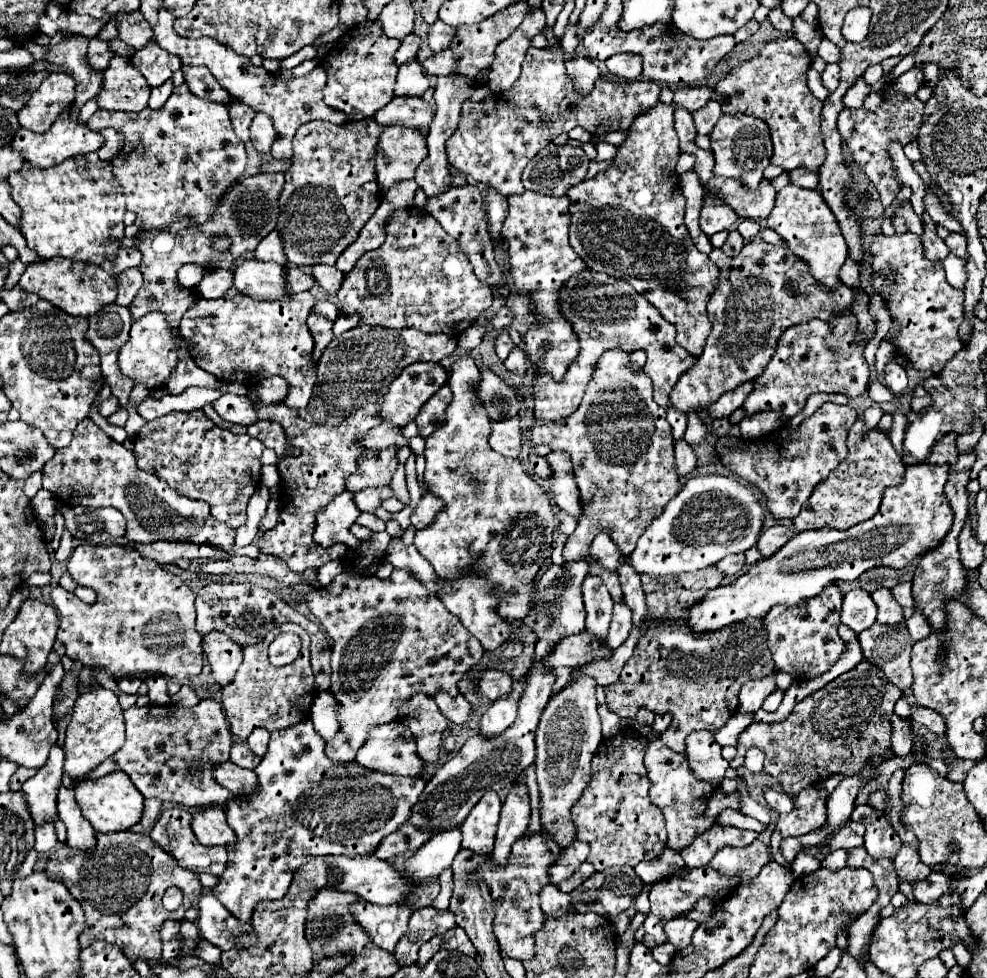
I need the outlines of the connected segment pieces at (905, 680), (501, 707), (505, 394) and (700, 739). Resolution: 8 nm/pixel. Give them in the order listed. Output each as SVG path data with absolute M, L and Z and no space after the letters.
M876 622L868 630L860 632L858 640L864 658L884 670L884 674L902 688L902 692L908 692L912 686L910 650L914 640L910 638L906 624L900 622L896 626L884 626Z
M526 676L512 680L512 690L500 698L496 698L490 708L484 712L480 720L480 732L484 736L496 736L504 732L514 720L518 712L518 702L526 686Z
M484 370L482 380L478 386L480 400L484 402L484 408L488 412L488 418L510 418L518 414L518 400L516 394L508 384L504 384L494 372Z
M708 730L692 732L686 738L686 758L698 780L710 782L714 786L722 784L728 760L722 758L720 750L722 746L714 740L714 734Z

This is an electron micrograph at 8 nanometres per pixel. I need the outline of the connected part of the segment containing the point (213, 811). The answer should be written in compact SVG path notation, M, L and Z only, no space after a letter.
M212 806L208 810L198 810L192 820L192 830L200 844L204 846L232 846L236 842L234 830L226 822L224 808Z

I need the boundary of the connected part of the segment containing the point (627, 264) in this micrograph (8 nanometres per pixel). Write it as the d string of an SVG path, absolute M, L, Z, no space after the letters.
M658 102L654 108L638 114L628 128L626 140L618 146L616 156L604 172L598 172L592 180L584 180L572 190L570 198L570 244L574 252L594 272L610 274L612 278L628 282L640 294L654 304L660 314L670 320L678 330L678 344L692 356L700 356L704 342L712 330L706 316L712 290L718 286L720 270L706 254L698 254L686 224L684 224L684 196L680 194L676 162L680 158L678 136L674 130L674 106Z

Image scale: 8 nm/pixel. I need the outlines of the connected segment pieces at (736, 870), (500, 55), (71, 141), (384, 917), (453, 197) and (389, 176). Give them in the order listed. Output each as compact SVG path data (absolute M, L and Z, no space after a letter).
M754 840L744 848L736 848L736 846L720 848L708 866L716 870L720 876L738 878L740 880L738 886L744 886L752 882L752 878L756 878L760 868L768 862L770 862L768 846L762 840Z
M540 8L528 10L522 24L510 34L510 38L502 40L496 46L496 58L492 64L492 72L488 76L488 88L494 94L500 94L508 90L520 76L520 66L524 60L524 54L530 46L530 40L542 32L546 26L546 16Z
M70 106L68 110L64 110L64 114L60 114L60 118L56 118L56 122L52 124L52 128L48 132L44 132L44 134L36 134L36 132L20 128L16 132L16 136L12 138L12 142L10 142L10 148L14 152L18 152L30 166L48 168L48 166L60 164L60 162L64 162L64 160L68 160L72 156L94 152L102 144L104 144L104 138L98 132L92 132L84 124L80 124L78 122L78 108Z
M358 902L352 906L352 914L356 922L360 922L370 934L374 944L394 954L396 944L408 930L408 918L412 910L404 910L404 906L374 906L368 902Z
M472 184L446 190L444 194L438 194L436 198L428 198L428 204L424 206L424 210L428 210L428 214L432 214L440 222L440 226L458 242L460 250L468 256L470 264L474 266L474 274L478 276L478 280L488 286L498 286L500 294L508 296L510 290L504 286L504 282L500 278L502 272L494 260L494 244L492 244L492 238L488 232L488 218L486 218L480 190Z
M386 126L382 130L382 156L376 156L376 182L382 194L386 194L392 186L396 186L402 180L412 180L416 174L416 168L420 162L428 156L426 150L426 140L416 134L416 130L396 130L396 126Z

